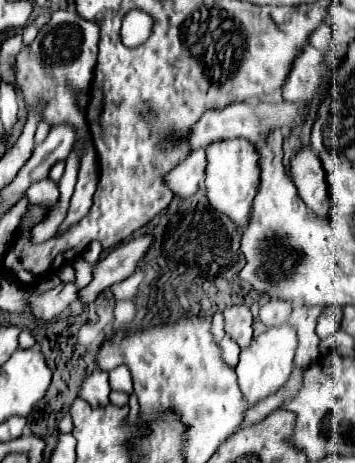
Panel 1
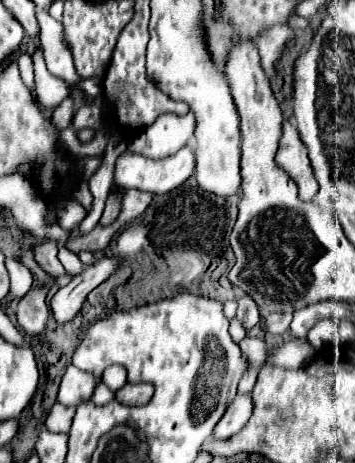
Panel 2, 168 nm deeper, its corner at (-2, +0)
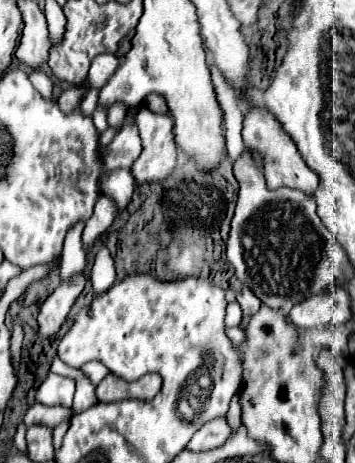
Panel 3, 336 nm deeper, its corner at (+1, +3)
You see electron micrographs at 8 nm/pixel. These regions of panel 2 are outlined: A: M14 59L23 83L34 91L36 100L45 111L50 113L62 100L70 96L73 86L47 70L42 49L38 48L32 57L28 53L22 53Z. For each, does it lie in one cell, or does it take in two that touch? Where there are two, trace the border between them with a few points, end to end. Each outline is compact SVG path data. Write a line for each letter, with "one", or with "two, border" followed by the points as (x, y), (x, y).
A: two, border (32, 57), (33, 73), (33, 89)

